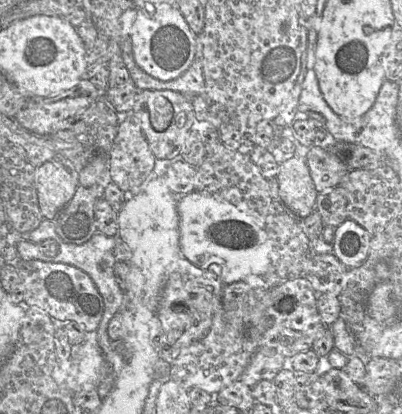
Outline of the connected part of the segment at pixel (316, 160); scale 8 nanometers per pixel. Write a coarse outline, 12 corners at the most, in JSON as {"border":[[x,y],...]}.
{"border":[[326,146],[305,160],[319,194],[348,173]]}

